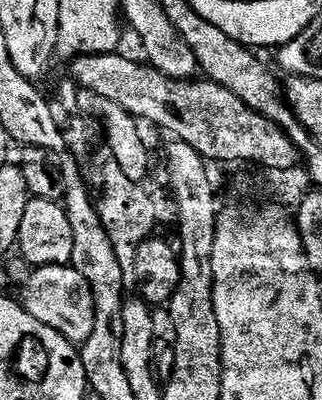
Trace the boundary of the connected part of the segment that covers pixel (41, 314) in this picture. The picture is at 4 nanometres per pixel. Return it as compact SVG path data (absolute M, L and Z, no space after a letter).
M41 265L22 286L21 304L29 315L53 327L65 339L82 343L93 333L95 307L91 285L71 265Z

